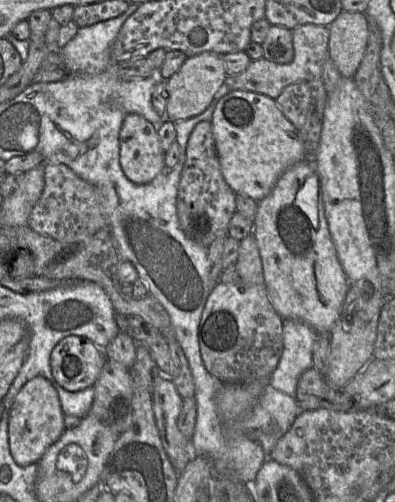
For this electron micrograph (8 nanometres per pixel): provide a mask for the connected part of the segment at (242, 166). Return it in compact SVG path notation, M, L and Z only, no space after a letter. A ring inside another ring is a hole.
M230 91L217 103L212 117L212 133L223 178L235 194L261 201L270 194L280 176L293 165L306 160L298 130L283 115L276 101L250 91Z

